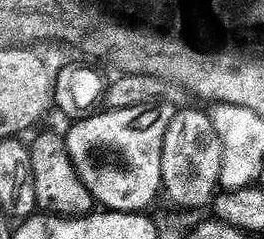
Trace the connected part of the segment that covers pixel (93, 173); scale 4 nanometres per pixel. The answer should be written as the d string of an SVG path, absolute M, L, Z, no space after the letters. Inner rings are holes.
M133 107L103 110L93 116L85 116L74 121L71 133L65 139L69 164L75 167L77 180L92 194L96 205L109 212L134 212L143 214L147 207L163 192L163 147L169 142L169 134L175 124L174 107Z

